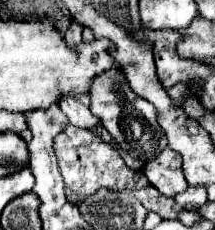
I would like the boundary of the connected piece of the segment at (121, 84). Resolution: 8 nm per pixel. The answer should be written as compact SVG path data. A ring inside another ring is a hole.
M109 69L99 73L93 79L91 85L91 113L95 117L101 119L101 125L109 131L109 135L115 139L117 147L121 147L125 153L129 153L133 159L139 161L151 161L151 157L157 157L165 147L167 147L167 139L165 133L159 133L159 123L157 123L157 111L155 107L141 99L139 95L135 95L123 75L121 69Z

